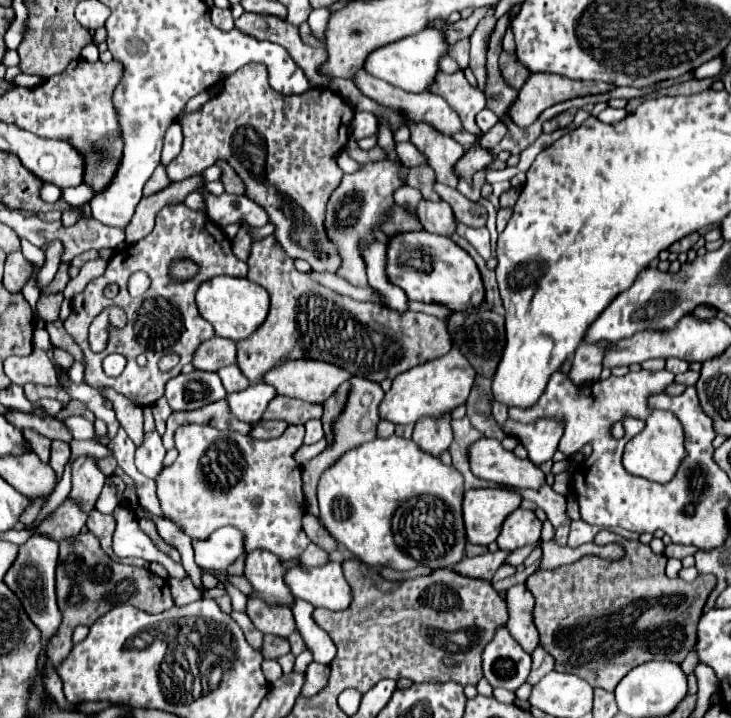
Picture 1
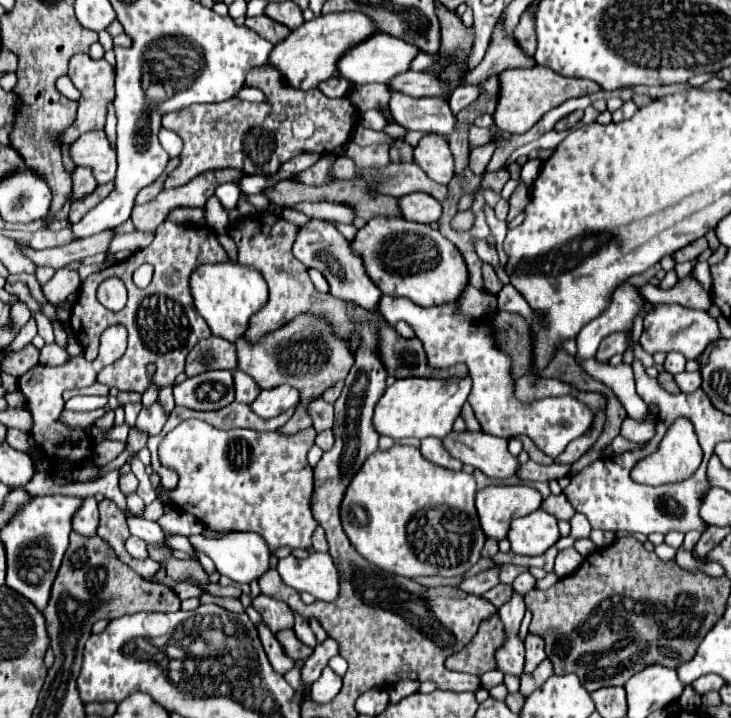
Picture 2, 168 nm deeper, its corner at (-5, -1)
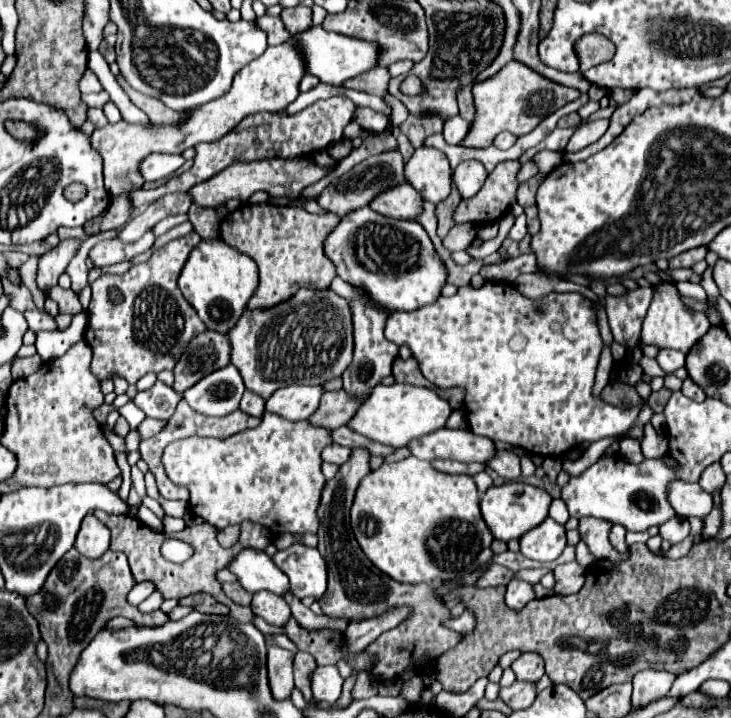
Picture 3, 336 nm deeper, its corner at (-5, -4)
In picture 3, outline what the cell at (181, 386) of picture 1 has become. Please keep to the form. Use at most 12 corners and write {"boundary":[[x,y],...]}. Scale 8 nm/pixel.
{"boundary":[[233,364],[211,372],[183,398],[205,416],[239,408],[245,392]]}

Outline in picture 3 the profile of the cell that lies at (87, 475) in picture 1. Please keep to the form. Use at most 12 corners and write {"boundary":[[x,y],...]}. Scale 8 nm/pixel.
{"boundary":[[87,514],[75,540],[91,560],[109,550],[109,528]]}

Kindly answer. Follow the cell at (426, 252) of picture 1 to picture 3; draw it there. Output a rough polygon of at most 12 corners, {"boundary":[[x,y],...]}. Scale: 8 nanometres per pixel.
{"boundary":[[369,206],[325,238],[339,278],[391,312],[435,302],[447,268],[419,222]]}

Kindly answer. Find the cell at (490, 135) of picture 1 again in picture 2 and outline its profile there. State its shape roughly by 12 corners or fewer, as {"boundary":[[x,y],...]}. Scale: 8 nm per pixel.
{"boundary":[[497,143],[475,147],[469,157],[469,167],[481,175],[495,153]]}

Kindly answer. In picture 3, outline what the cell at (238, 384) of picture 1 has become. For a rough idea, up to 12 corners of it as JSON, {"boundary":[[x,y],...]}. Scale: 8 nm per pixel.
{"boundary":[[245,390],[241,410],[249,416],[261,418],[265,400]]}

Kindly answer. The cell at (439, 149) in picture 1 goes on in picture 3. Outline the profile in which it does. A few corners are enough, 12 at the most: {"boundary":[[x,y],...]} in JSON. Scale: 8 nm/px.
{"boundary":[[429,146],[413,152],[405,178],[425,202],[451,192],[447,156]]}

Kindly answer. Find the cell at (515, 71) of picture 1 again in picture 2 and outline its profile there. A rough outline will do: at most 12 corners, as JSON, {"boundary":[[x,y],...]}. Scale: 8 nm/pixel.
{"boundary":[[533,9],[521,15],[513,33],[517,45],[527,57],[535,53]]}

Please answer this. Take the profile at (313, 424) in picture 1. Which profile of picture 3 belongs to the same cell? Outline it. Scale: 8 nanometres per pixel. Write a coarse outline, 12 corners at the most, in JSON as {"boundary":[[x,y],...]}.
{"boundary":[[339,444],[323,450],[325,462],[345,464],[351,450]]}

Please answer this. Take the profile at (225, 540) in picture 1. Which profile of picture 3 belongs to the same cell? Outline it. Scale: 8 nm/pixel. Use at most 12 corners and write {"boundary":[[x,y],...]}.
{"boundary":[[243,550],[229,570],[249,592],[289,592],[289,578],[259,550]]}

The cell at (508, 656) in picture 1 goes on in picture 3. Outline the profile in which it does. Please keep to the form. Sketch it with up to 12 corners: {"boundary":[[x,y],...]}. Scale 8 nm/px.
{"boundary":[[513,578],[505,602],[519,610],[535,598],[533,584]]}

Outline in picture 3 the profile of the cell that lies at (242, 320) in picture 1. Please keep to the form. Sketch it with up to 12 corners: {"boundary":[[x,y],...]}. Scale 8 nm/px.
{"boundary":[[201,240],[179,290],[209,330],[227,334],[257,290],[257,264]]}

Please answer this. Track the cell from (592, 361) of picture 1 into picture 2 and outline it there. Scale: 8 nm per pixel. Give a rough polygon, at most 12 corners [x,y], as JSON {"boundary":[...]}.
{"boundary":[[613,333],[601,341],[595,359],[607,363],[627,349],[627,337]]}

